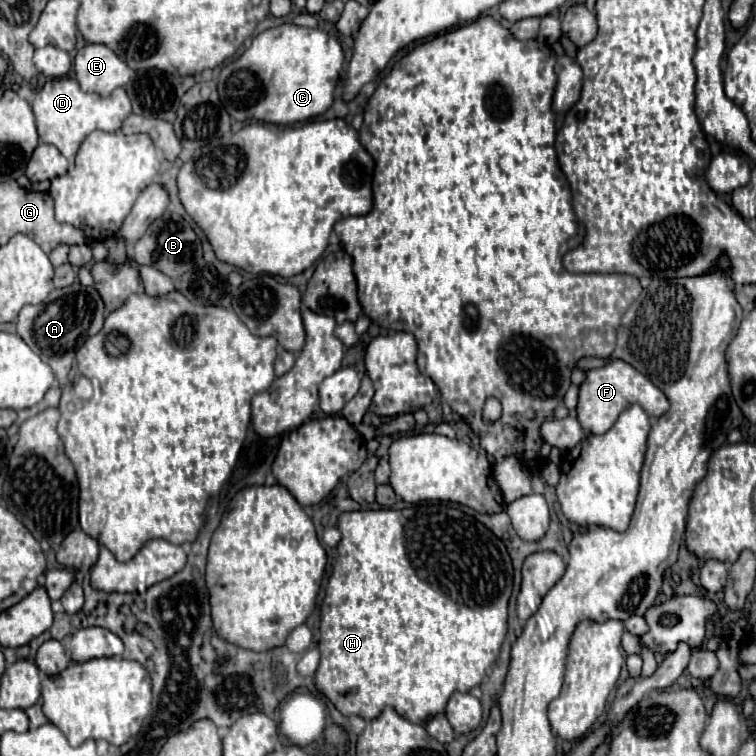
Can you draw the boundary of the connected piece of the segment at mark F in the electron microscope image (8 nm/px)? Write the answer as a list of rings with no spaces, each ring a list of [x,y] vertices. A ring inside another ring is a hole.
[[[612,360],[602,368],[586,372],[586,378],[580,384],[576,406],[578,422],[590,434],[604,434],[608,428],[612,428],[618,414],[630,404],[640,404],[648,416],[660,416],[670,408],[668,398],[644,374],[640,374],[624,360]]]

